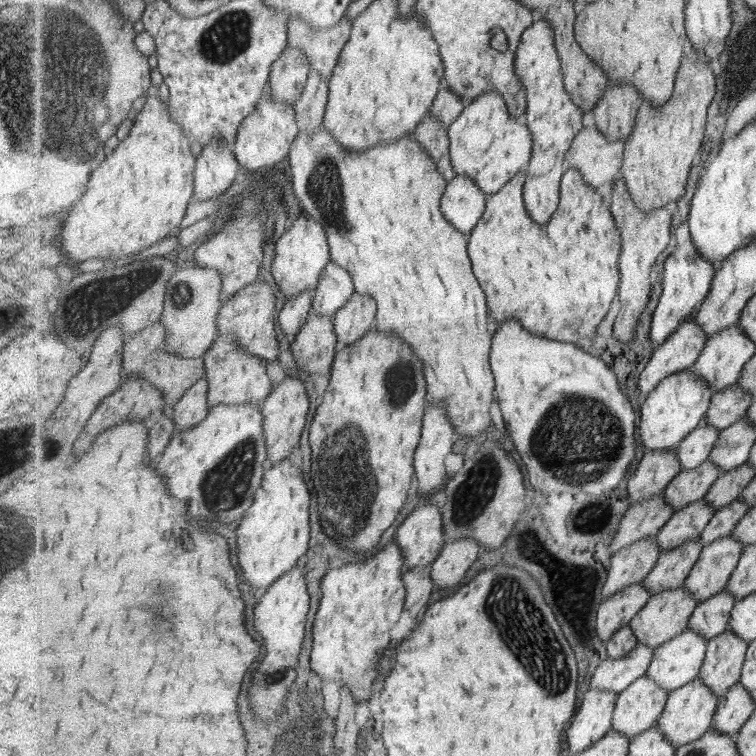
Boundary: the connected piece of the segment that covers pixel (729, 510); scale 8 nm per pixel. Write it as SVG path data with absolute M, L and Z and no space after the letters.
M738 498L729 506L720 508L705 527L700 536L700 542L705 547L724 536L729 536L735 530L737 523L749 512L750 505Z

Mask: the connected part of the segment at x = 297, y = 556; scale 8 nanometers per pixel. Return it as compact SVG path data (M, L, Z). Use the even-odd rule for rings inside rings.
M284 458L267 469L264 473L264 480L254 496L254 503L245 512L245 516L235 531L237 533L238 564L242 575L251 586L251 592L256 588L266 588L267 590L277 579L303 561L305 558L303 554L309 550L309 542L311 542L309 508L311 508L311 492L303 480L301 468L296 466L291 458Z

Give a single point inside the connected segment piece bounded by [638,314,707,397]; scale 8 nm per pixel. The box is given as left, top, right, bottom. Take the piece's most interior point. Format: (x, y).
(681, 350)

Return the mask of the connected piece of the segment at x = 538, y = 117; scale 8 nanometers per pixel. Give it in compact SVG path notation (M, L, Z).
M537 17L532 26L524 32L518 48L516 67L528 94L525 118L532 130L534 142L532 160L526 171L524 201L529 216L537 224L545 226L559 208L561 182L568 169L565 158L576 136L584 128L584 110L576 105L566 89L560 52L556 47L556 30L549 20Z

